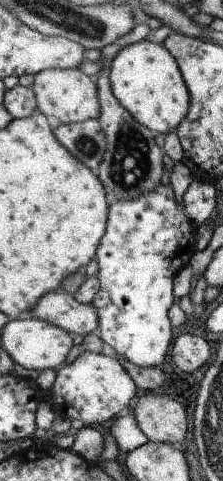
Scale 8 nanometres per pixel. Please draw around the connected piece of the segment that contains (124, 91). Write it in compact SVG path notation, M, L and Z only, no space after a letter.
M143 39L121 48L110 63L110 86L125 109L156 135L175 130L189 109L189 92L176 59L162 43Z

